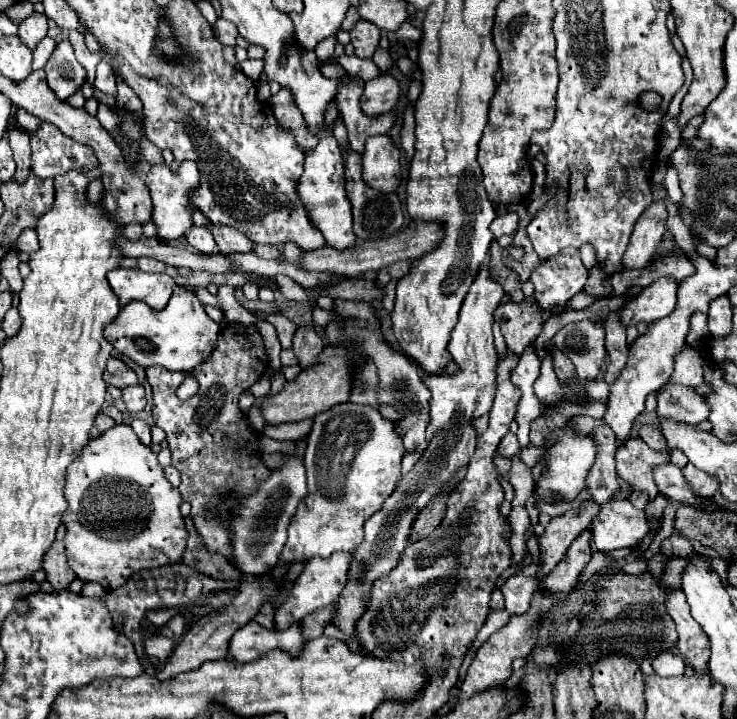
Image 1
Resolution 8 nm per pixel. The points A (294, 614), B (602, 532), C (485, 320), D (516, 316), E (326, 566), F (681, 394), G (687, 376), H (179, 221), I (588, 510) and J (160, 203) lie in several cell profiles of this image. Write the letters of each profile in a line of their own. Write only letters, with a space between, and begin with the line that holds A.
A E
B
C
D
F
G
H J
I

